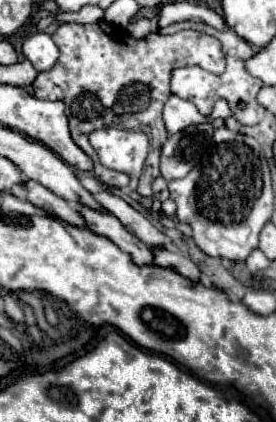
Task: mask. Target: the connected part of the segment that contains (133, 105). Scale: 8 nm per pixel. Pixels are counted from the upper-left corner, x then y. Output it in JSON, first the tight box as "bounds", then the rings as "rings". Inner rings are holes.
{"bounds":[32,22,226,196],"rings":[[[108,22],[60,24],[52,34],[52,40],[60,48],[60,58],[52,70],[38,74],[32,84],[34,94],[44,100],[62,100],[68,106],[72,140],[94,160],[94,176],[108,186],[124,188],[130,178],[124,172],[108,170],[98,162],[98,156],[88,142],[88,134],[108,126],[146,132],[150,138],[150,154],[140,174],[138,194],[152,196],[152,182],[160,176],[160,148],[168,140],[168,132],[162,122],[162,108],[170,98],[170,72],[174,68],[198,64],[212,74],[222,74],[226,62],[220,42],[214,36],[196,30],[182,30],[172,36],[152,32],[142,40],[134,40],[128,32]],[[100,98],[120,100],[114,102],[112,110],[106,110]]]}

